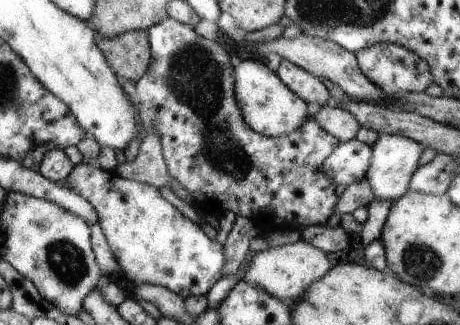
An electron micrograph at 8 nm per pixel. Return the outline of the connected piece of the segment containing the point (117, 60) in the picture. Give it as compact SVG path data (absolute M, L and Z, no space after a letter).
M132 30L114 38L95 33L95 41L119 78L136 82L147 73L154 60L147 30Z

